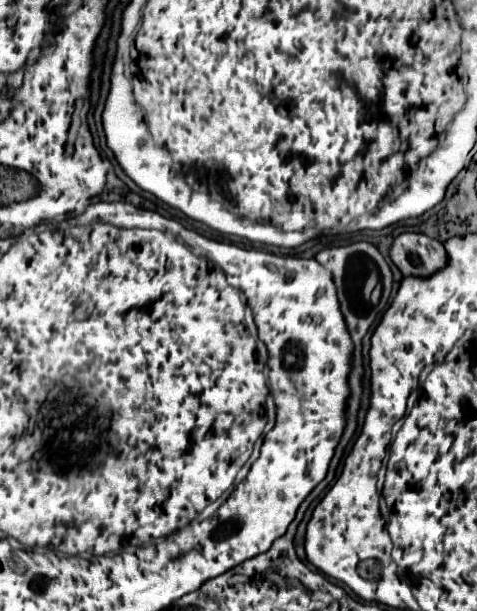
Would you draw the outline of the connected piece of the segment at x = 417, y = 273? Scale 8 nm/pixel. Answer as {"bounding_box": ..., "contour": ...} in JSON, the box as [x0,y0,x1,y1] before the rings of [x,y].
{"bounding_box":[391,234,447,278],"contour":[[[401,234],[391,246],[391,260],[403,276],[427,278],[443,268],[447,262],[447,250],[443,248],[443,242],[425,234]]]}

